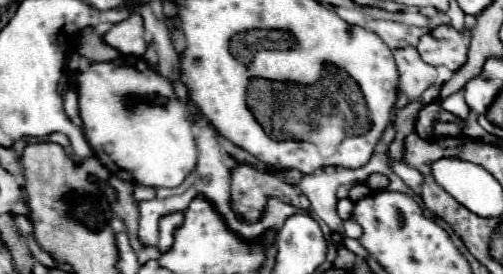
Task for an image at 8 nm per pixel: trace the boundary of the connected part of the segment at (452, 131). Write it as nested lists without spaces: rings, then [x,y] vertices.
[[[439,122],[433,130],[435,130],[435,134],[437,134],[437,136],[459,136],[463,128],[461,128],[459,124],[451,124],[451,122],[441,124],[441,122]]]

